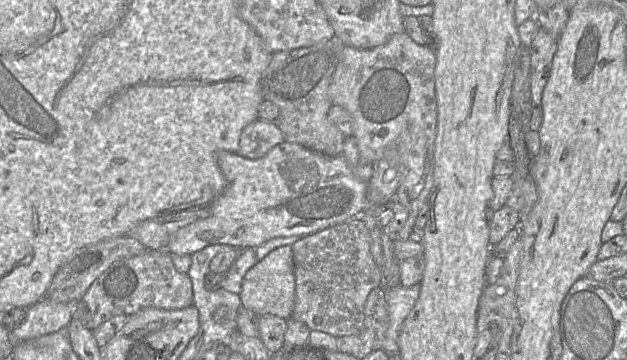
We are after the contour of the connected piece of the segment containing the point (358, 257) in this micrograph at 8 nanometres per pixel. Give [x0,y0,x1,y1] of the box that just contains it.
[291,217,382,337]

